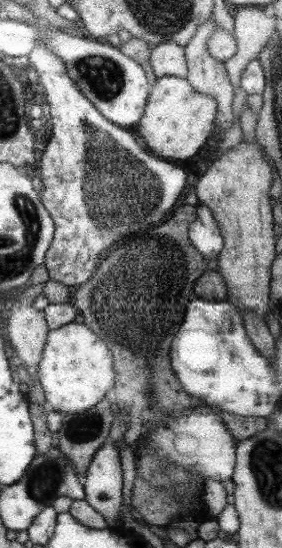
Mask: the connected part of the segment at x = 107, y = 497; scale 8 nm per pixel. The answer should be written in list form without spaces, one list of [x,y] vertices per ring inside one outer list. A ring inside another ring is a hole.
[[[106,440],[92,456],[84,476],[84,501],[97,511],[108,528],[121,527],[117,520],[122,506],[122,472],[118,446]]]

